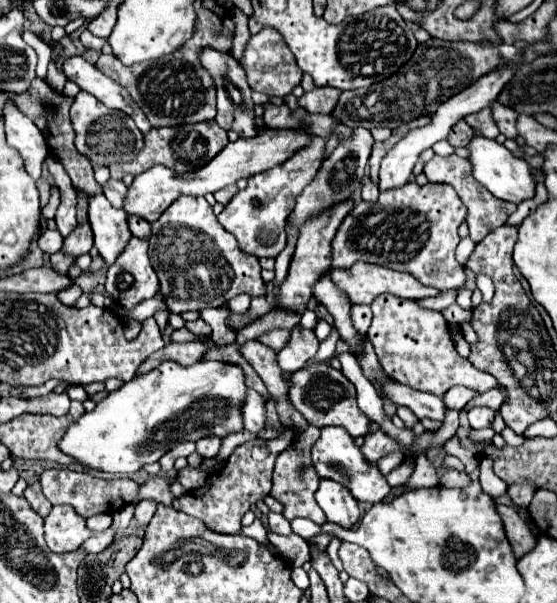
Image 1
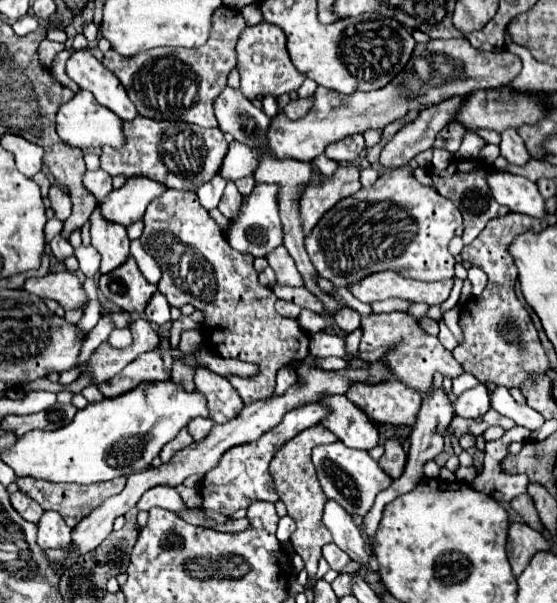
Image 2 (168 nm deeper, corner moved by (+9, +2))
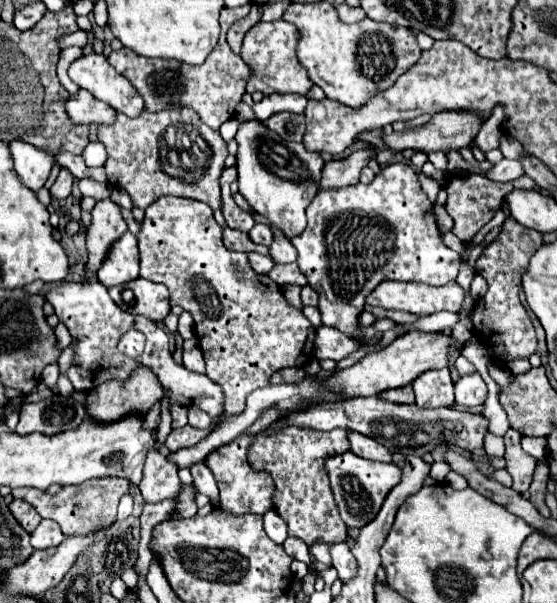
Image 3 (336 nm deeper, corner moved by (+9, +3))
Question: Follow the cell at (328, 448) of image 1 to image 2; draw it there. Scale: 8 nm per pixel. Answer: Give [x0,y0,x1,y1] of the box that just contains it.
[312,441,392,517]

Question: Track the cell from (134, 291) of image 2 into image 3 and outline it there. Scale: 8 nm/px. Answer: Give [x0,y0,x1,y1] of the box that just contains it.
[108,278,170,322]

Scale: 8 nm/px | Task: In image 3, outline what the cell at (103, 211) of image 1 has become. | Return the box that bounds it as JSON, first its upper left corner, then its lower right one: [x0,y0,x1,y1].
[96,232,138,288]

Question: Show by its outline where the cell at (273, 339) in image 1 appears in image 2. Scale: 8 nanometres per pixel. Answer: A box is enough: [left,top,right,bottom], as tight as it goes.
[140,189,310,405]

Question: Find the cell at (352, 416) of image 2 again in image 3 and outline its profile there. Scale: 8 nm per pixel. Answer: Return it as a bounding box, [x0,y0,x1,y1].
[346,430,392,462]

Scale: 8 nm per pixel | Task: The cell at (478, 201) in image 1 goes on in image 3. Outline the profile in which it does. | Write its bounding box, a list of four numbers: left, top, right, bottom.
[446,174,536,244]

